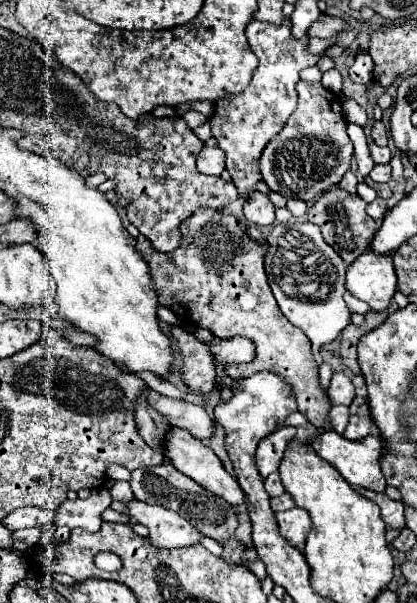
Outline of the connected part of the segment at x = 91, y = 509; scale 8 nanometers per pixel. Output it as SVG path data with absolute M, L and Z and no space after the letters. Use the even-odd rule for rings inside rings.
M97 488L87 500L65 500L55 514L55 524L67 528L83 528L85 532L97 532L101 528L101 512L111 504L107 488Z

